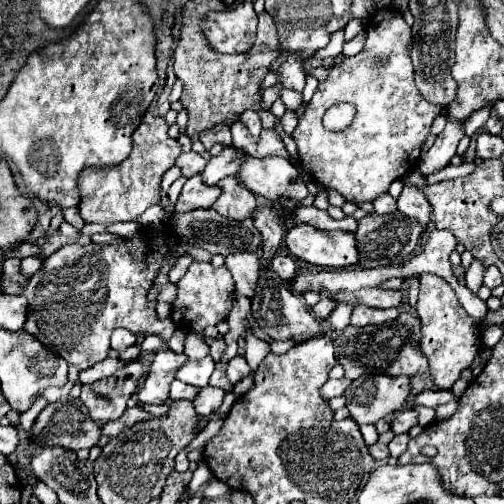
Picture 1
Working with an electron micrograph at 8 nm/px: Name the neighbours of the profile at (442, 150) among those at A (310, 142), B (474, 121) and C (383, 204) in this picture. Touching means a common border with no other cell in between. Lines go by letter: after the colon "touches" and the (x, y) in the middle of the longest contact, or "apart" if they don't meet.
A: touches (418, 160)
B: touches (463, 128)
C: apart

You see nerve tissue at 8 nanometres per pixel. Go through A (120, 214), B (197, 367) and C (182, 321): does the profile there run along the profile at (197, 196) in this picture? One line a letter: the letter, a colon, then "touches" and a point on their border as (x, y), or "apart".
A: apart
B: apart
C: apart

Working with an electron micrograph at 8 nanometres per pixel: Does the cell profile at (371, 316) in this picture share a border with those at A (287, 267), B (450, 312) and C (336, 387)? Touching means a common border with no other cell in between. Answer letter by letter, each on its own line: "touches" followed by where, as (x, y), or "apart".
A: apart
B: apart
C: apart

